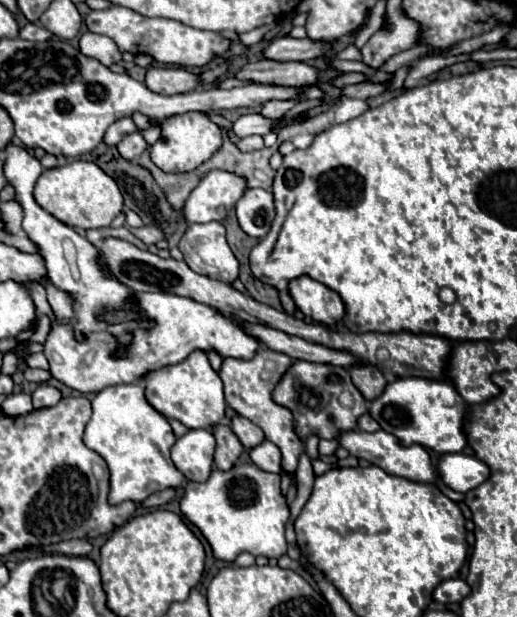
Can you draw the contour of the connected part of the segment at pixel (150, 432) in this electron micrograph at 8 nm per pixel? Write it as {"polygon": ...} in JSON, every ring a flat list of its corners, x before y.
{"polygon":[[143,384,107,386,91,400,91,404,93,416,85,426,83,440,107,460,111,472,109,504,121,504,125,500,135,500,139,504,151,494,149,484,155,484,155,490,183,486,183,474,173,466,169,456,177,436,171,432,169,420,147,404]]}

